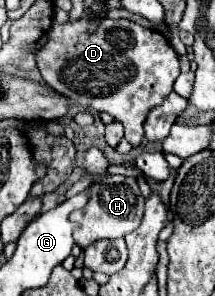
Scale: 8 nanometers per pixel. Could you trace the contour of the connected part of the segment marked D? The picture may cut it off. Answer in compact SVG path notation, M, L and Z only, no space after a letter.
M84 18L68 24L52 24L48 30L50 40L36 56L38 70L46 84L72 104L108 112L120 120L126 130L126 140L138 146L150 108L164 102L180 74L178 54L162 32L144 28L132 20L102 18L94 32L90 32L88 26Z

